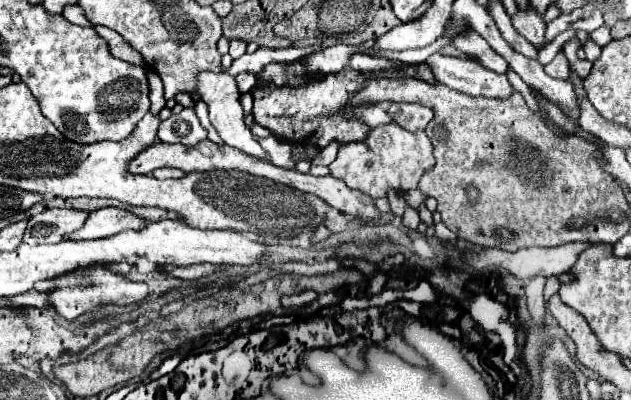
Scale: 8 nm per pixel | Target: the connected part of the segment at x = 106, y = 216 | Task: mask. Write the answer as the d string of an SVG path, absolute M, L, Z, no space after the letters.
M101 208L97 210L95 214L89 216L85 228L81 228L79 232L71 234L71 240L91 240L91 238L107 238L107 236L113 236L113 234L119 234L123 230L129 230L129 228L145 228L149 224L147 218L141 218L133 212L127 212L127 210L121 210L121 208Z

